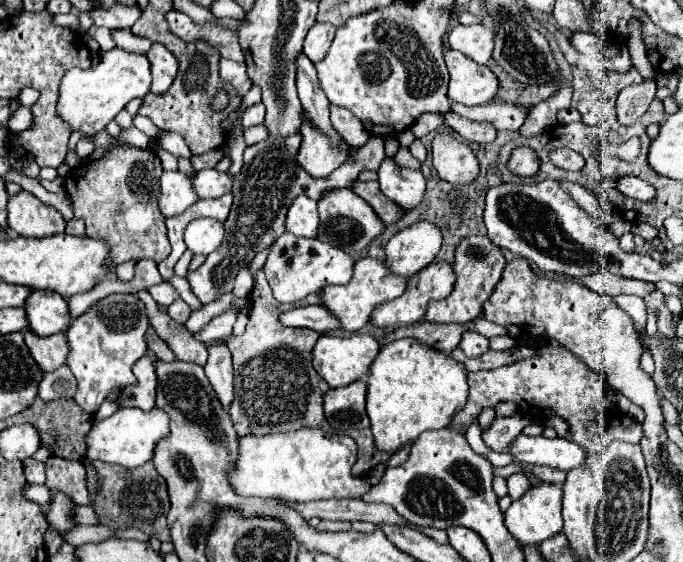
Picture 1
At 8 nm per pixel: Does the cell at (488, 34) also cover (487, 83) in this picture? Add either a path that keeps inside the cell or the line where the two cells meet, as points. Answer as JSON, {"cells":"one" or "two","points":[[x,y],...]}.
{"cells":"two","points":[[447,48],[456,51],[461,51],[461,54],[467,55],[470,59],[476,61],[476,63],[486,64]]}

